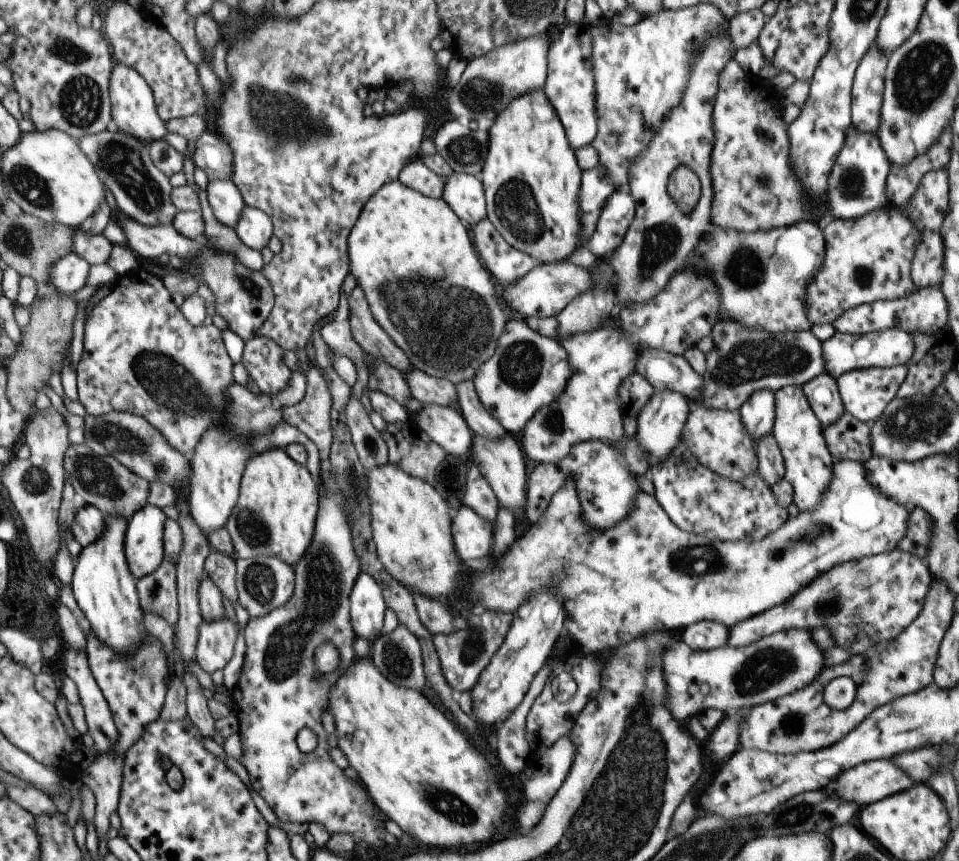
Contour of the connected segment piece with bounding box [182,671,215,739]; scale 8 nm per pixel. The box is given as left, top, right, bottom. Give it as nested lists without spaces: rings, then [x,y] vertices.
[[[182,671],[182,683],[186,688],[186,697],[184,698],[186,704],[186,716],[192,722],[192,725],[200,733],[203,738],[211,738],[214,734],[213,722],[214,720],[209,715],[206,706],[206,699],[199,691],[199,684],[197,679],[191,674]]]

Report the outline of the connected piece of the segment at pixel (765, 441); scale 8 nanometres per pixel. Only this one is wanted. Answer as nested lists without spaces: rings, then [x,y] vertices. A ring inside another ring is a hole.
[[[772,433],[763,435],[755,444],[758,476],[770,487],[784,474],[783,459]]]

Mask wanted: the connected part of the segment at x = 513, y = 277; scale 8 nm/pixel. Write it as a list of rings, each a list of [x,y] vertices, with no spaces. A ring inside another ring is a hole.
[[[486,216],[469,229],[469,235],[477,256],[498,288],[524,277],[533,268],[531,257],[511,248]]]

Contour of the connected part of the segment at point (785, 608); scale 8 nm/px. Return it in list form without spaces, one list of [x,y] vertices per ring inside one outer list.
[[[893,549],[892,551],[886,551],[885,553],[879,553],[870,557],[861,557],[857,560],[849,560],[849,562],[844,562],[841,564],[836,564],[832,566],[829,570],[825,570],[824,573],[817,575],[808,585],[801,587],[792,597],[786,598],[785,602],[781,604],[769,607],[766,611],[761,611],[759,614],[753,615],[752,617],[745,618],[745,620],[740,620],[736,622],[733,626],[728,627],[728,635],[726,638],[727,647],[744,647],[752,642],[757,642],[761,637],[770,635],[774,632],[786,631],[789,629],[805,629],[808,631],[813,631],[818,626],[825,626],[833,634],[835,639],[835,644],[851,651],[853,653],[864,651],[866,648],[877,645],[878,642],[892,641],[904,628],[909,626],[909,623],[916,618],[916,616],[921,612],[924,605],[924,598],[929,590],[929,585],[933,581],[933,576],[928,573],[928,568],[923,560],[909,554],[905,551],[900,551]]]

